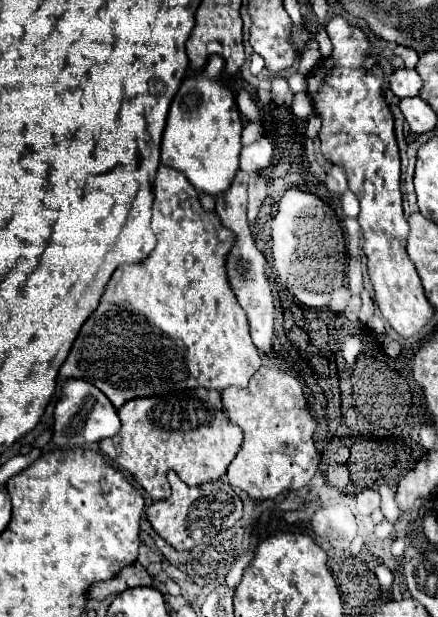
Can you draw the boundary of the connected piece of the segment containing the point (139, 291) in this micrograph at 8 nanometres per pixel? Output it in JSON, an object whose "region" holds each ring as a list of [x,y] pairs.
{"region":[[[159,165],[157,175],[155,175],[155,203],[153,203],[153,231],[157,233],[157,245],[155,249],[149,253],[149,257],[145,257],[139,263],[127,263],[121,265],[119,269],[115,269],[111,281],[105,287],[105,293],[101,295],[99,307],[95,309],[95,313],[91,313],[91,317],[85,321],[85,325],[81,327],[73,349],[67,357],[67,361],[63,363],[59,375],[63,375],[65,379],[85,379],[89,383],[93,383],[97,389],[101,389],[109,401],[113,403],[115,409],[119,409],[125,401],[135,399],[135,397],[153,397],[153,395],[163,395],[171,389],[193,389],[197,385],[201,387],[209,387],[209,389],[219,389],[223,391],[225,387],[247,387],[249,379],[253,377],[253,373],[261,367],[261,357],[257,353],[257,347],[251,341],[249,335],[249,323],[247,323],[247,315],[243,313],[243,309],[239,307],[239,303],[235,303],[235,293],[231,291],[231,285],[227,281],[227,253],[231,251],[231,247],[235,245],[235,233],[231,233],[227,227],[221,225],[217,213],[213,211],[205,211],[199,203],[197,191],[191,189],[191,183],[187,181],[187,177],[183,177],[183,173],[179,173],[177,169],[171,169],[167,165]]]}

